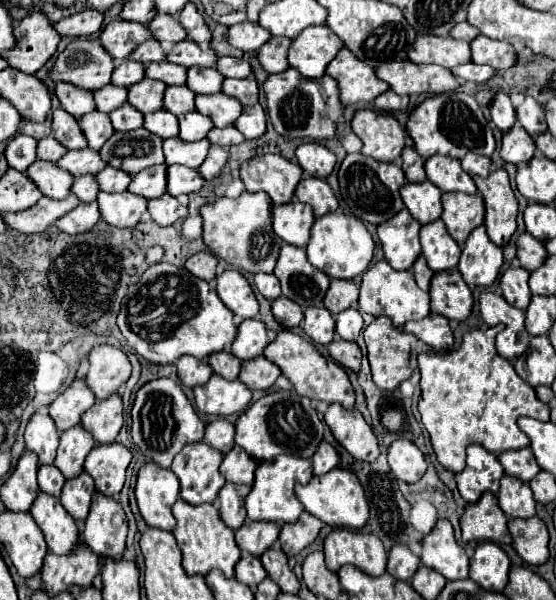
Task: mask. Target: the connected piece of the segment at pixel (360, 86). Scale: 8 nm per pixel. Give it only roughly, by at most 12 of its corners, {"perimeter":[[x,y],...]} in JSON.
{"perimeter":[[343,48],[327,66],[341,102],[371,104],[389,86]]}

